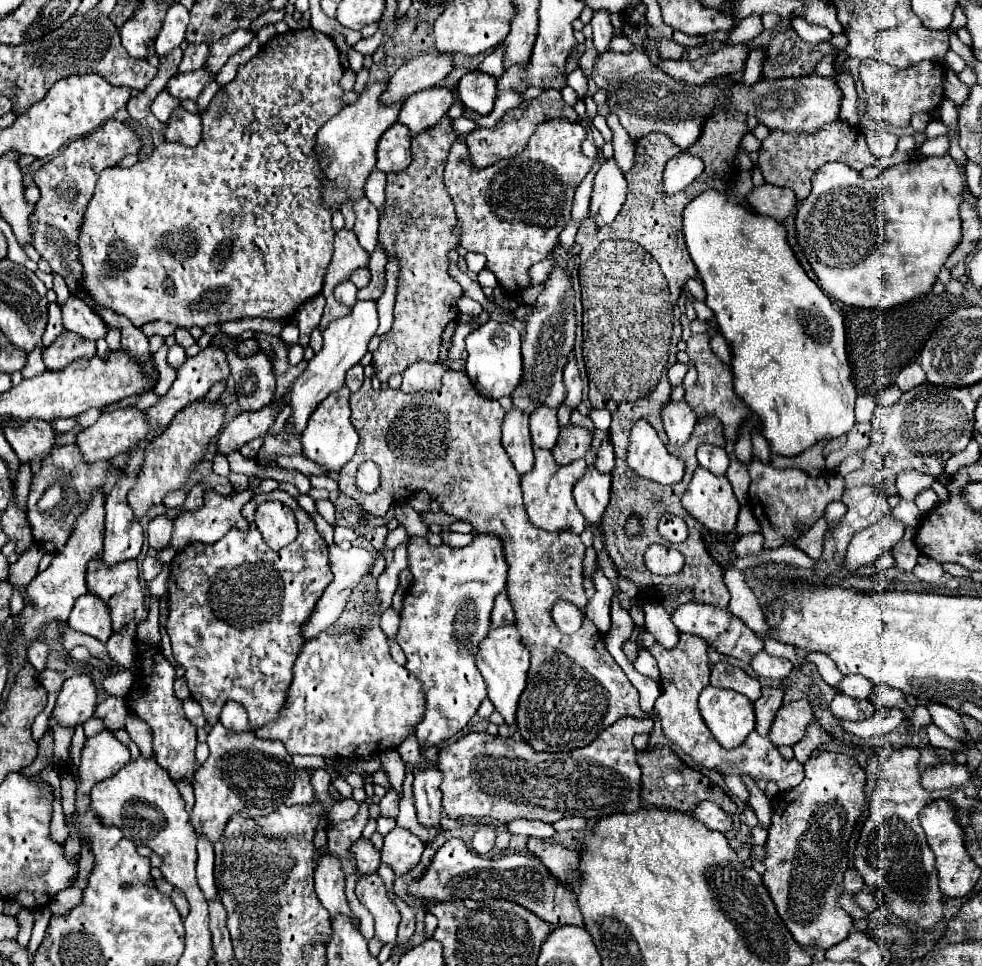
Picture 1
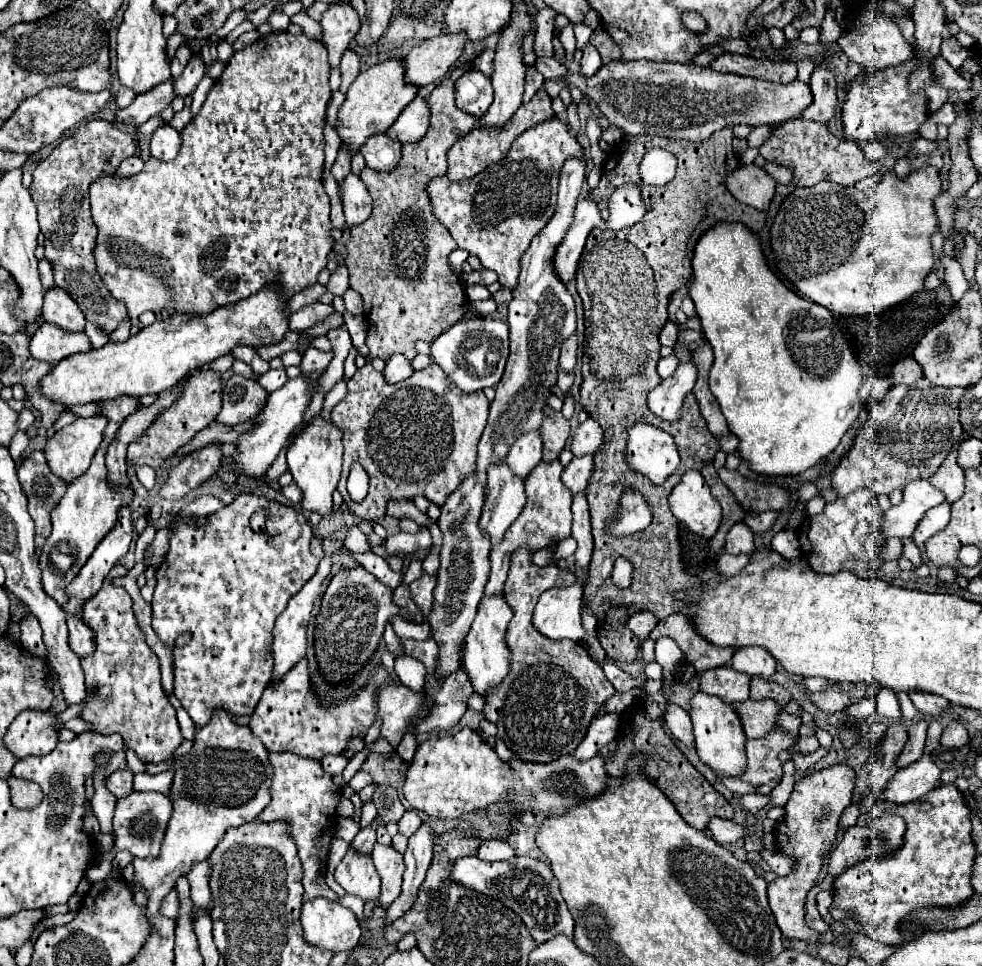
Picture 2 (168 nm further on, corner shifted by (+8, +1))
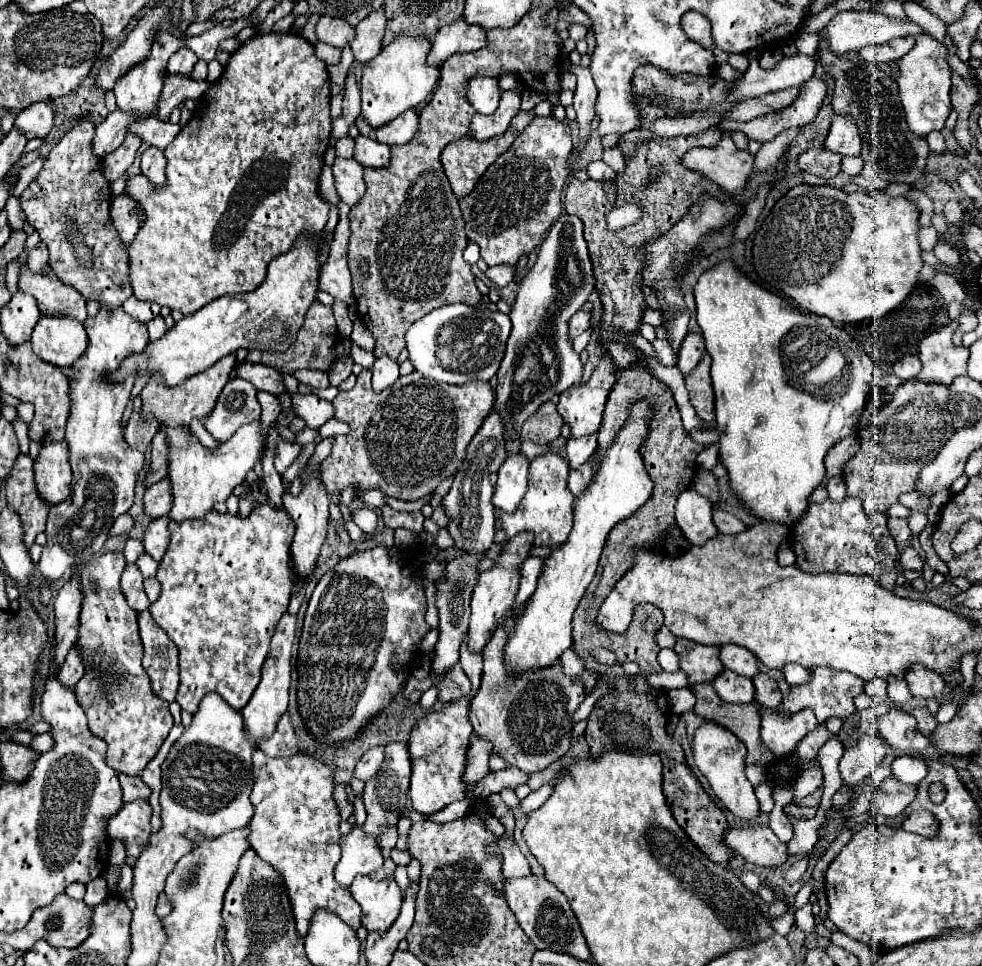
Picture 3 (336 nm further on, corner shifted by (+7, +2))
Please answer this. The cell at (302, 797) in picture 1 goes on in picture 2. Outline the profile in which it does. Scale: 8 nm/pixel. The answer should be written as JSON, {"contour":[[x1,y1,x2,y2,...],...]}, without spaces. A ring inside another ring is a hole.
{"contour":[[269,753,269,759,275,767,273,785,271,785,271,803,261,811,257,819,265,823,287,819,293,825,291,835,297,843,299,857,303,861,303,887,305,887,303,899,305,901,315,897,337,899,337,895,325,883,325,867,327,867,331,835,335,835,335,823,337,823,335,807,341,797,341,787,335,785,331,781,331,775,321,769,319,759,305,759,293,753]]}

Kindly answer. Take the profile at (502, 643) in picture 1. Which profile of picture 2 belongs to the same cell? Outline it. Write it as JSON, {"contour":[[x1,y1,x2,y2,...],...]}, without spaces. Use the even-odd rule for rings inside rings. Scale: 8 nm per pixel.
{"contour":[[483,597,477,617,471,625,471,631,467,635,467,649,465,649,465,669,469,673,471,685,475,693,479,695,489,695,497,685,501,685,501,679,509,673,511,667,511,655,509,655,509,645,505,643,505,631,511,621,511,609,505,603,503,597]]}

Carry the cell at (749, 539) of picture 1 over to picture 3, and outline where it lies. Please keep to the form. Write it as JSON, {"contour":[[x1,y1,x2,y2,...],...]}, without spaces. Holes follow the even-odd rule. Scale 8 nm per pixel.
{"contour":[[714,508,714,526,718,528,720,534,740,534,746,530,746,526,736,516,732,516,720,508]]}

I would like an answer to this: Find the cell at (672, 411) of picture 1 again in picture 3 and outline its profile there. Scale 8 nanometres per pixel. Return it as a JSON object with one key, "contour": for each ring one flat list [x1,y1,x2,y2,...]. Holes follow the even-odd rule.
{"contour":[[690,332,688,338,680,346,680,354,678,354,678,368,680,368,680,372,686,376,700,362,700,358,702,358,704,352,706,350,704,350,704,338,702,338,702,334]]}

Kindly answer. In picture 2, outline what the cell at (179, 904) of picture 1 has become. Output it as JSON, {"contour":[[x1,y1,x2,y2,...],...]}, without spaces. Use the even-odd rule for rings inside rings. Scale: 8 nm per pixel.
{"contour":[[173,889,173,891,169,891,169,895,163,899,159,911,161,911,161,915,175,919,175,917,177,917,177,909,179,909,179,901,177,901,177,891]]}

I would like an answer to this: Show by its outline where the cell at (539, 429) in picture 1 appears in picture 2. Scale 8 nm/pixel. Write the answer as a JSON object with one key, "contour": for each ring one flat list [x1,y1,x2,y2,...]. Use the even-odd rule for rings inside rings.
{"contour":[[529,431,521,435,509,449,507,463,519,477,527,477,527,473,541,461,541,433,539,431]]}

